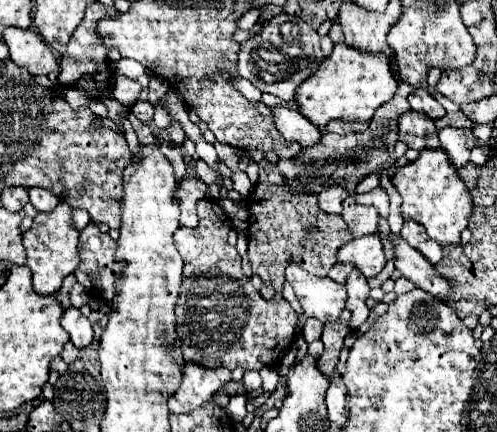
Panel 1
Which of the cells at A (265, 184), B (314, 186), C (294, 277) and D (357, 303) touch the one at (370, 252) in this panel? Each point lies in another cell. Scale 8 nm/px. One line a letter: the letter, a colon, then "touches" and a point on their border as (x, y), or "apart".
A: touches (340, 247)
B: apart
C: apart
D: touches (361, 272)

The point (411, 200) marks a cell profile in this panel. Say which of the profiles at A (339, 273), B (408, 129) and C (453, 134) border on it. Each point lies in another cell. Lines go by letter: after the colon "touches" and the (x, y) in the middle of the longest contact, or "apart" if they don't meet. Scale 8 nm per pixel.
A: apart
B: touches (429, 147)
C: touches (448, 157)

